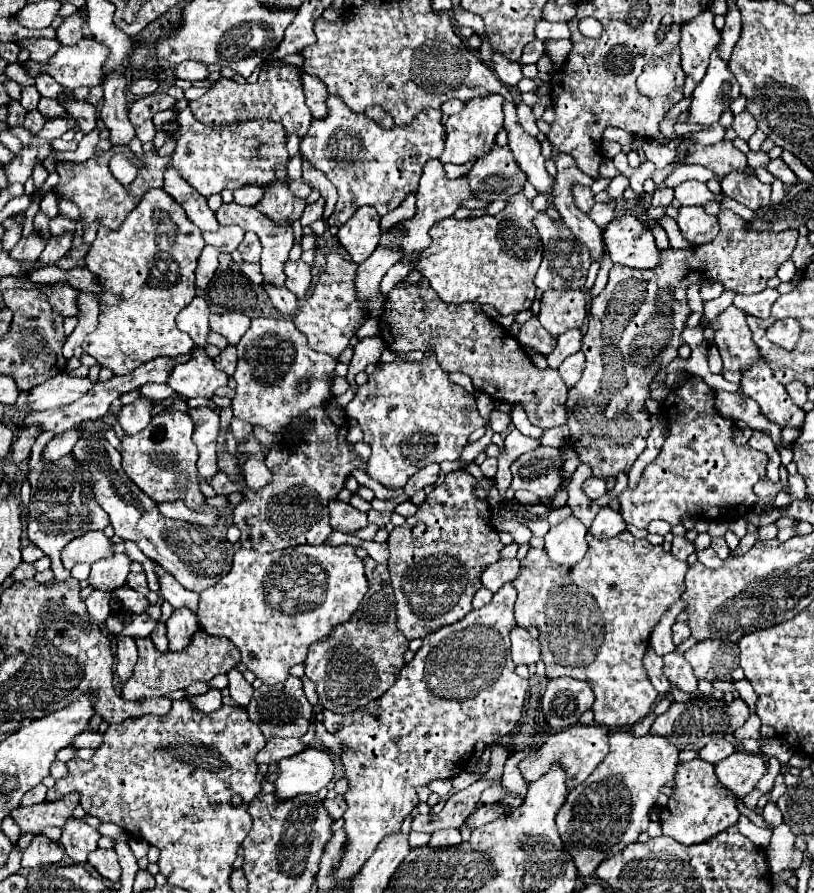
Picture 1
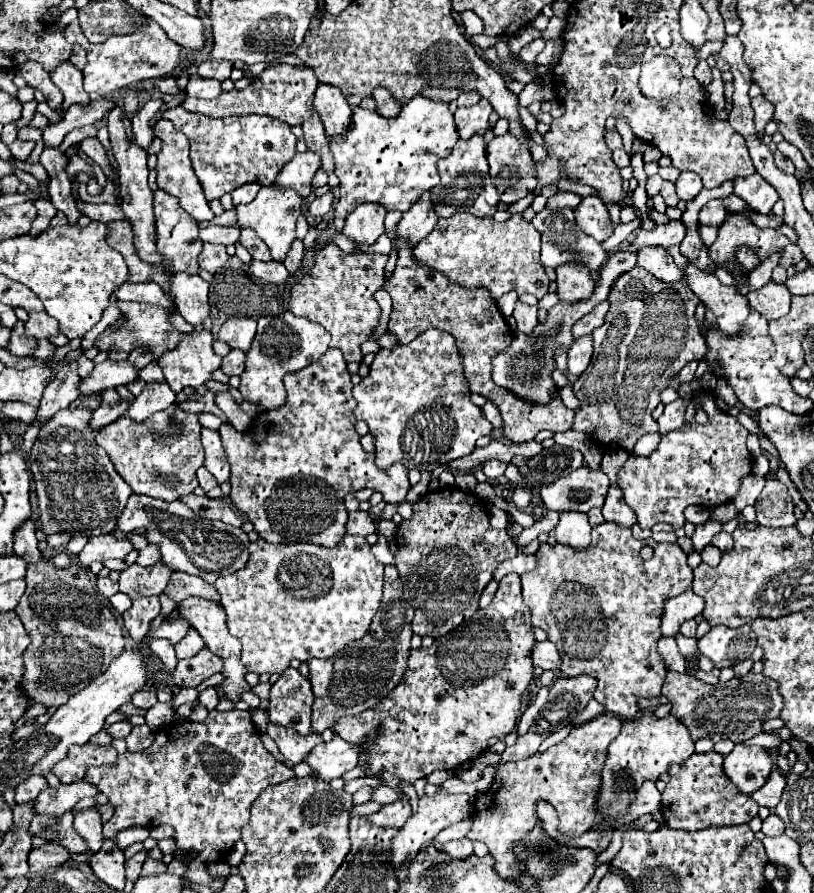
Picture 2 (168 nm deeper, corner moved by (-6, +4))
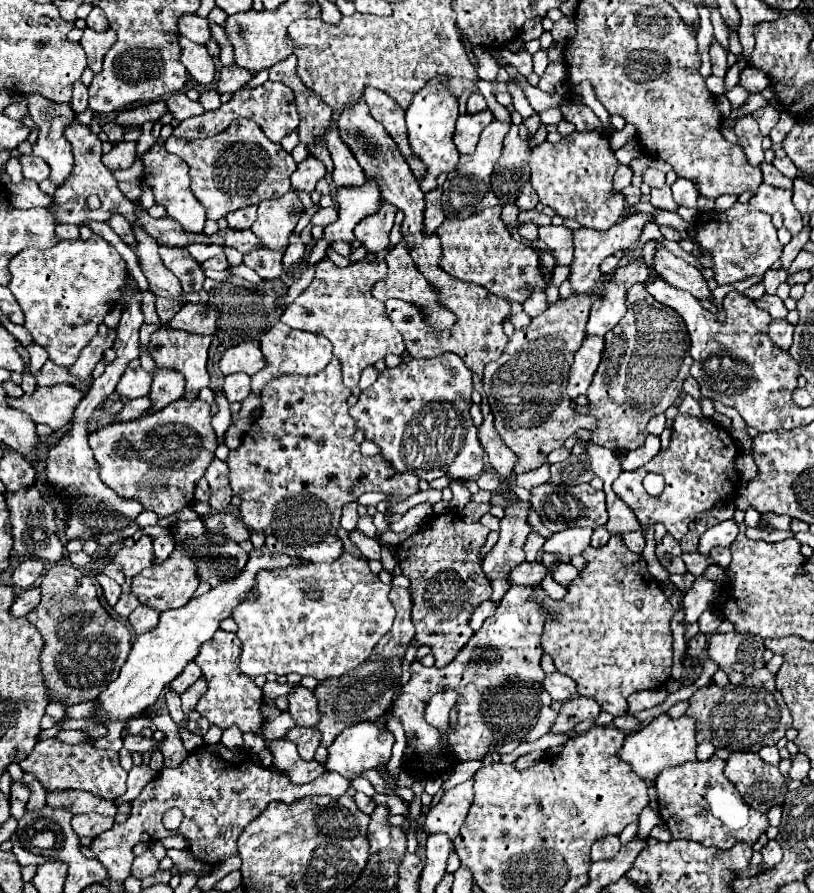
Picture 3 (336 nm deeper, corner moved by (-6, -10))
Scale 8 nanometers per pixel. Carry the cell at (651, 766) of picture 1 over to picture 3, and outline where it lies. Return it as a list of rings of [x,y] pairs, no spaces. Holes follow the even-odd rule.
[[[661,714],[659,718],[655,718],[651,724],[643,726],[641,730],[629,732],[625,738],[625,744],[617,752],[617,756],[623,762],[627,762],[637,776],[641,776],[643,780],[655,782],[663,768],[693,762],[695,760],[695,748],[697,748],[695,720],[689,716],[681,716],[677,720],[671,720],[667,714]]]

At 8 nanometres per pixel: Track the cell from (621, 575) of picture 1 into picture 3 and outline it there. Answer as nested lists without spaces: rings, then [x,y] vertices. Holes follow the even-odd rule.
[[[611,536],[611,540],[603,548],[589,546],[583,552],[583,558],[587,560],[587,564],[579,572],[579,576],[569,582],[565,598],[553,600],[541,584],[533,586],[535,596],[539,596],[539,604],[543,604],[545,612],[541,646],[553,658],[555,668],[577,682],[577,694],[595,698],[601,710],[609,712],[611,716],[623,716],[627,714],[629,694],[663,688],[671,678],[673,638],[669,622],[673,618],[673,608],[661,584],[647,572],[643,554],[631,552],[621,536]],[[637,600],[641,600],[641,608],[637,608]]]

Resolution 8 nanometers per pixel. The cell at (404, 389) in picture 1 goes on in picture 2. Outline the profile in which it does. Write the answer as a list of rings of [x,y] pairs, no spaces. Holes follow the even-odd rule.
[[[431,328],[409,344],[397,344],[391,350],[381,348],[371,364],[369,376],[353,386],[353,398],[357,400],[355,418],[367,422],[369,432],[375,436],[375,464],[387,470],[393,462],[403,462],[409,470],[435,470],[441,464],[463,458],[475,450],[475,442],[481,436],[489,436],[493,426],[471,402],[469,382],[463,372],[461,352],[455,338],[443,330]]]

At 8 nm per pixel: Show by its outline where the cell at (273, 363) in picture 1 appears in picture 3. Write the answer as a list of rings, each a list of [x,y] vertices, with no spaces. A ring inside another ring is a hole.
[[[277,322],[273,328],[269,328],[263,336],[261,336],[261,352],[267,360],[263,372],[257,372],[255,376],[251,376],[251,392],[255,396],[261,396],[261,390],[265,384],[269,384],[271,380],[275,380],[277,376],[289,376],[289,374],[297,374],[297,376],[313,376],[319,374],[333,358],[331,352],[331,342],[325,336],[319,334],[311,334],[311,332],[299,332],[295,328],[287,328],[283,322]]]

